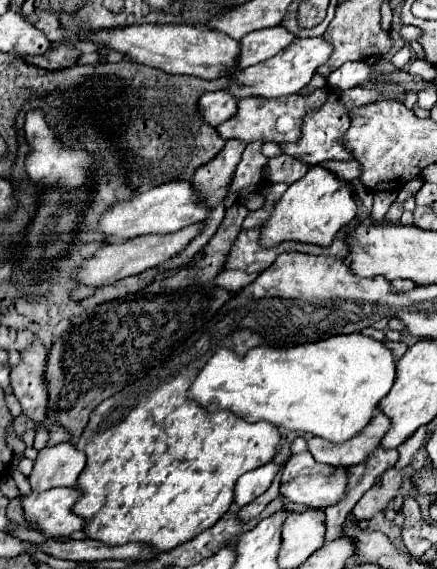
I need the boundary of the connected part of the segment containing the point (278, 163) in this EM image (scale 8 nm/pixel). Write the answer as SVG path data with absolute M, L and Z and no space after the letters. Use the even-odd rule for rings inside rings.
M288 155L270 157L268 165L264 167L264 173L266 173L268 181L272 181L272 183L286 183L286 185L292 185L294 181L304 177L306 171L308 171L306 163L296 161L294 157L288 157Z

